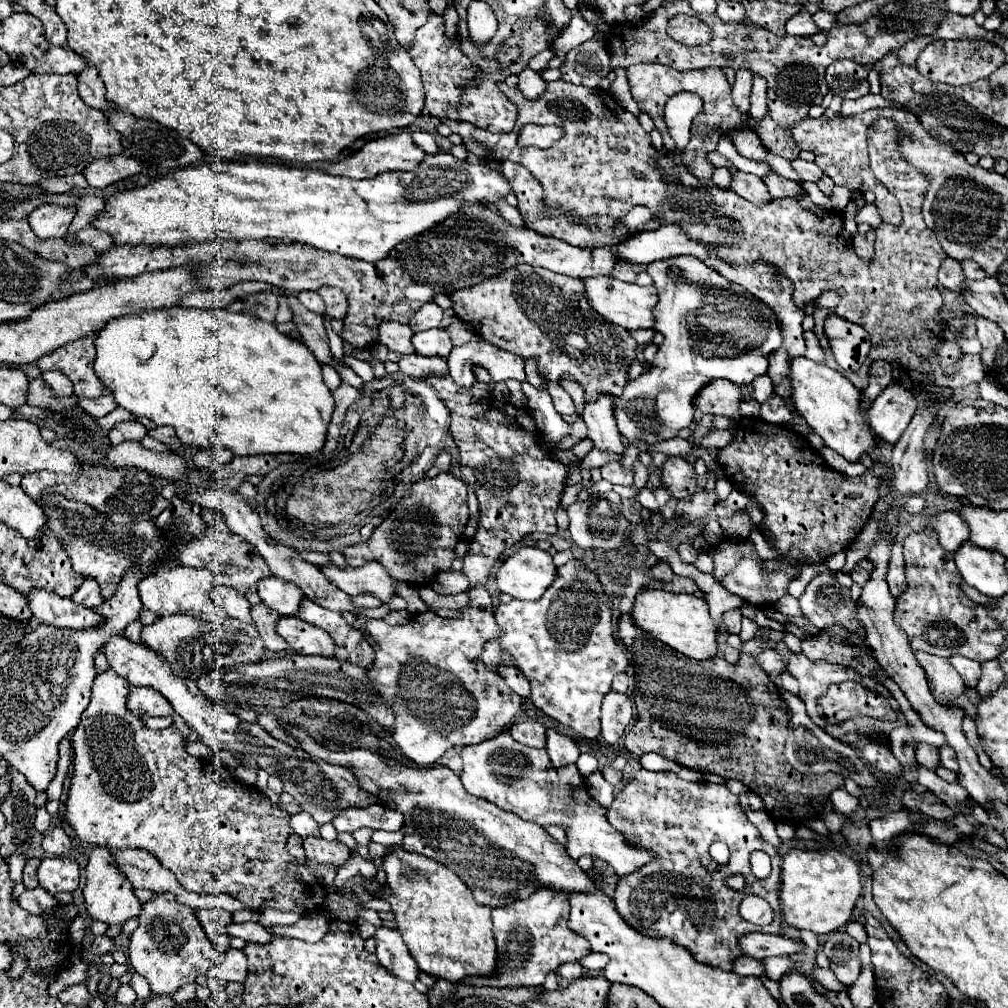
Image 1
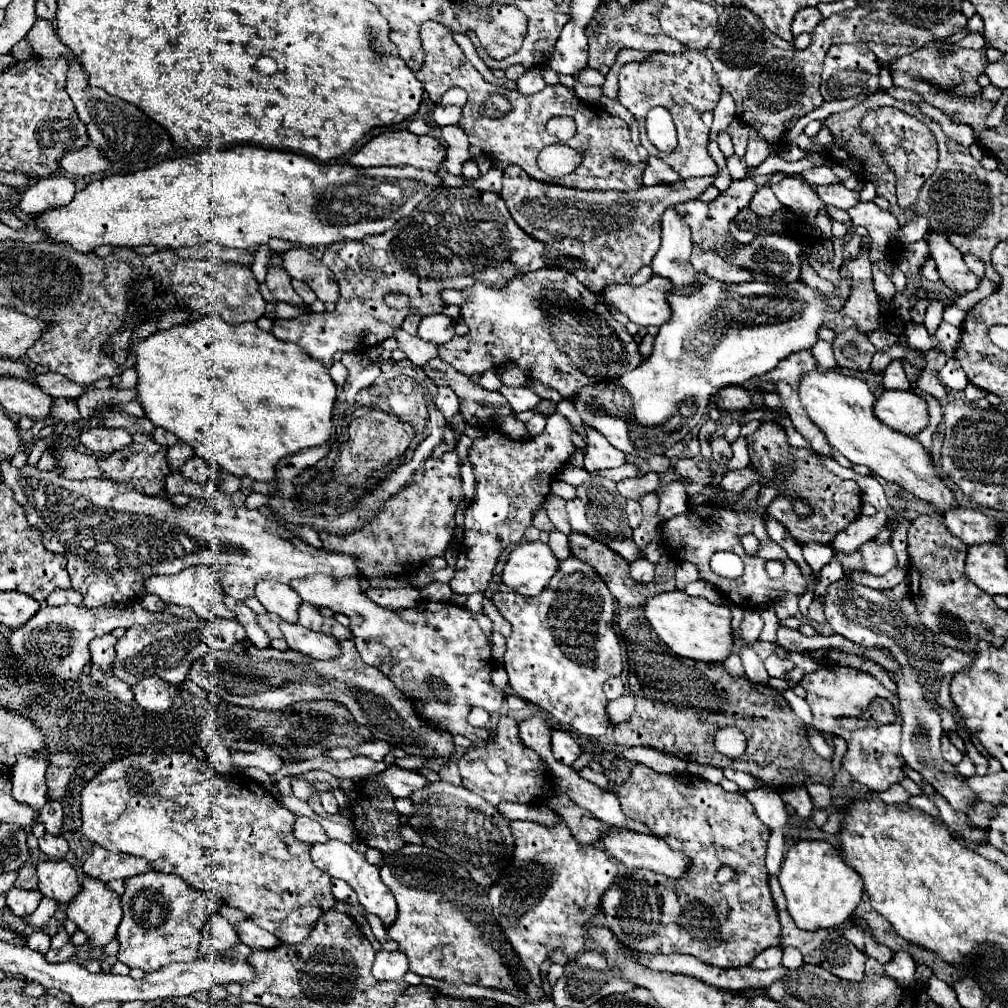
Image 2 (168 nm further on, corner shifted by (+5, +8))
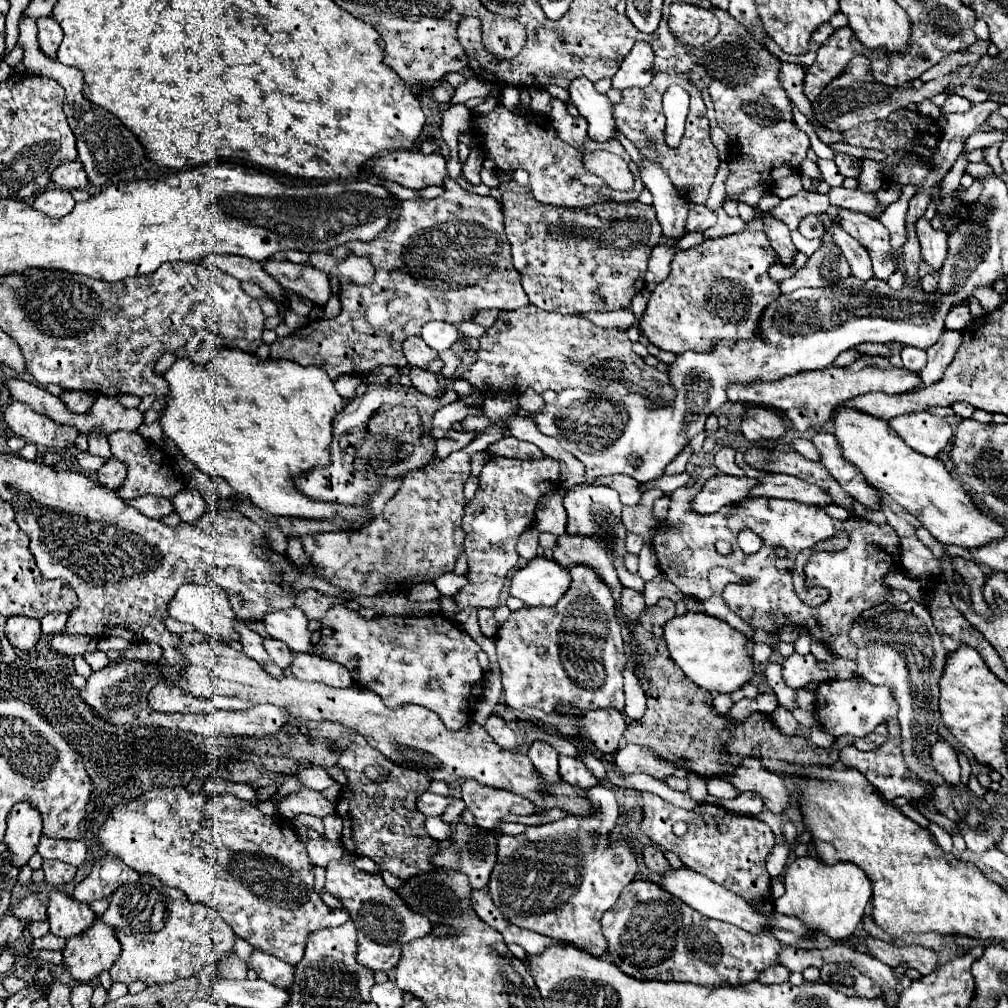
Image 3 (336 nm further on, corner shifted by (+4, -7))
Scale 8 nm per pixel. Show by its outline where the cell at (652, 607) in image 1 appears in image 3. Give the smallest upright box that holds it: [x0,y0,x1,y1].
[665,612,755,694]

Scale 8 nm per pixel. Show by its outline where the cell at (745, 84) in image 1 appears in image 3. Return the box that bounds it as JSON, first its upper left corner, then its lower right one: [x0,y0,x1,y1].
[705,162,729,210]

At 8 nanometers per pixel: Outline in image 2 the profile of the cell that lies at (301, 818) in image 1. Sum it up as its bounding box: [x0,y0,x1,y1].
[294,817,328,843]

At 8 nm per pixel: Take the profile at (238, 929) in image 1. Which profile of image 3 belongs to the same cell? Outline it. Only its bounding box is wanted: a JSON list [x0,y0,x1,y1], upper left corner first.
[251,952,295,990]

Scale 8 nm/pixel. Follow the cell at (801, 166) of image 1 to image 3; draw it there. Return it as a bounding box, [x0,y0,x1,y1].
[829,188,883,218]

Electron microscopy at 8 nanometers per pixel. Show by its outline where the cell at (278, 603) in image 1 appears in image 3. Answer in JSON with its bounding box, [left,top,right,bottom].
[263,608,311,652]

